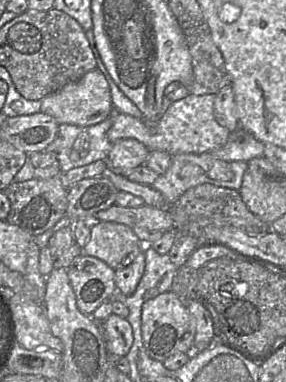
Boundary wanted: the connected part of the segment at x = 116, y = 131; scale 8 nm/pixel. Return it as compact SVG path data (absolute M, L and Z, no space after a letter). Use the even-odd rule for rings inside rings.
M193 95L171 102L164 115L156 122L146 122L142 118L115 112L112 124L107 131L107 138L115 142L124 138L133 138L143 143L150 150L167 152L169 155L201 154L214 151L226 144L230 132L221 126L214 117L215 95Z

